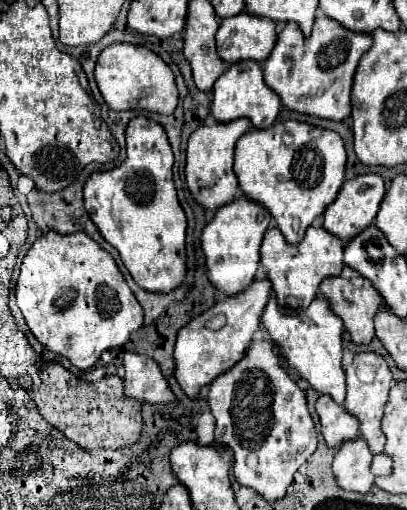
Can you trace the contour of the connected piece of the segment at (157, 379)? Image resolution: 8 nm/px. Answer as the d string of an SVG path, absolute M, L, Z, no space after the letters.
M124 354L124 394L128 398L164 406L176 402L174 392L170 390L160 366L146 354Z

